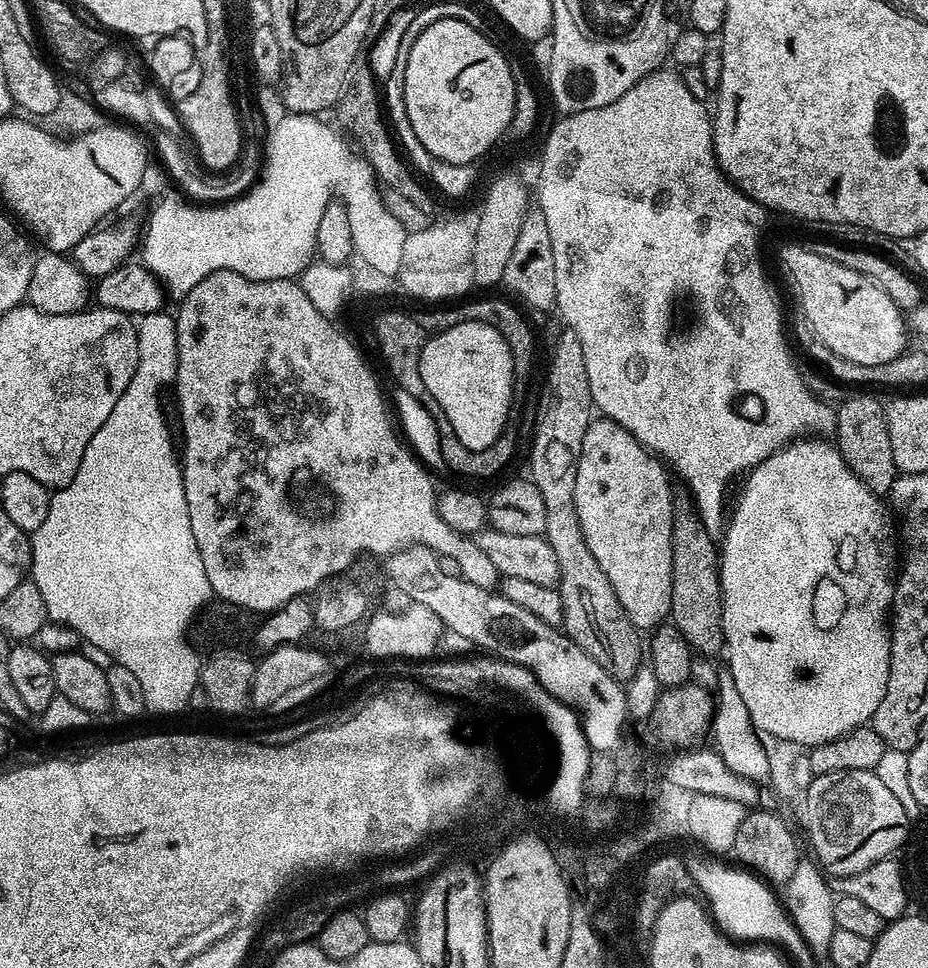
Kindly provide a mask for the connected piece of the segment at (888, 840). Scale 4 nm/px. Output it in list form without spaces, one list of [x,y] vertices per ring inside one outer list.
[[[852,769],[813,775],[802,796],[804,805],[800,808],[800,820],[812,843],[811,855],[829,877],[853,876],[866,870],[866,866],[874,866],[874,862],[895,857],[908,836],[910,818],[906,810],[902,810],[902,802],[894,798],[894,793],[878,779],[875,771]]]

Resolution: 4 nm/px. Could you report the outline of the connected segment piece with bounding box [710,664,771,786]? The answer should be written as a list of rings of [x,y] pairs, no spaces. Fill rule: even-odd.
[[[726,664],[720,665],[716,674],[716,703],[713,711],[713,720],[710,725],[711,735],[714,734],[716,751],[726,766],[747,780],[764,786],[770,782],[770,764],[766,758],[760,737],[761,733],[753,726],[753,719],[746,707],[746,702],[742,701],[742,694],[738,693],[738,688],[734,685],[733,672]]]

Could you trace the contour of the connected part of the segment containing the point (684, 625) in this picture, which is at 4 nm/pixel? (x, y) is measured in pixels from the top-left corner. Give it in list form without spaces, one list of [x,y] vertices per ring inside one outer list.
[[[677,499],[672,513],[672,610],[670,620],[681,632],[693,653],[716,656],[725,651],[722,606],[724,591],[720,589],[720,554],[717,541],[702,526],[699,516],[687,499]]]

